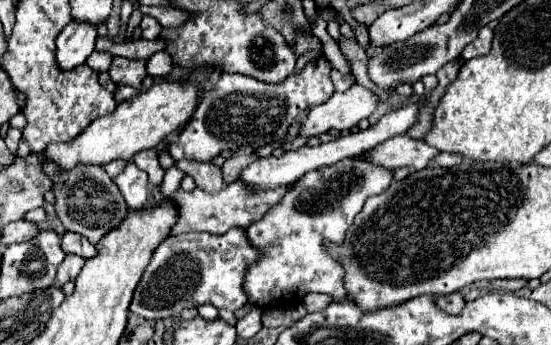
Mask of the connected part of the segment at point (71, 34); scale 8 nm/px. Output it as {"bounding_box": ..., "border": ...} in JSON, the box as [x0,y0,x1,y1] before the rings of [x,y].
{"bounding_box":[56,22,96,72],"border":[[[70,22],[60,36],[56,38],[56,64],[66,72],[84,64],[86,58],[94,52],[96,30],[90,24]]]}

